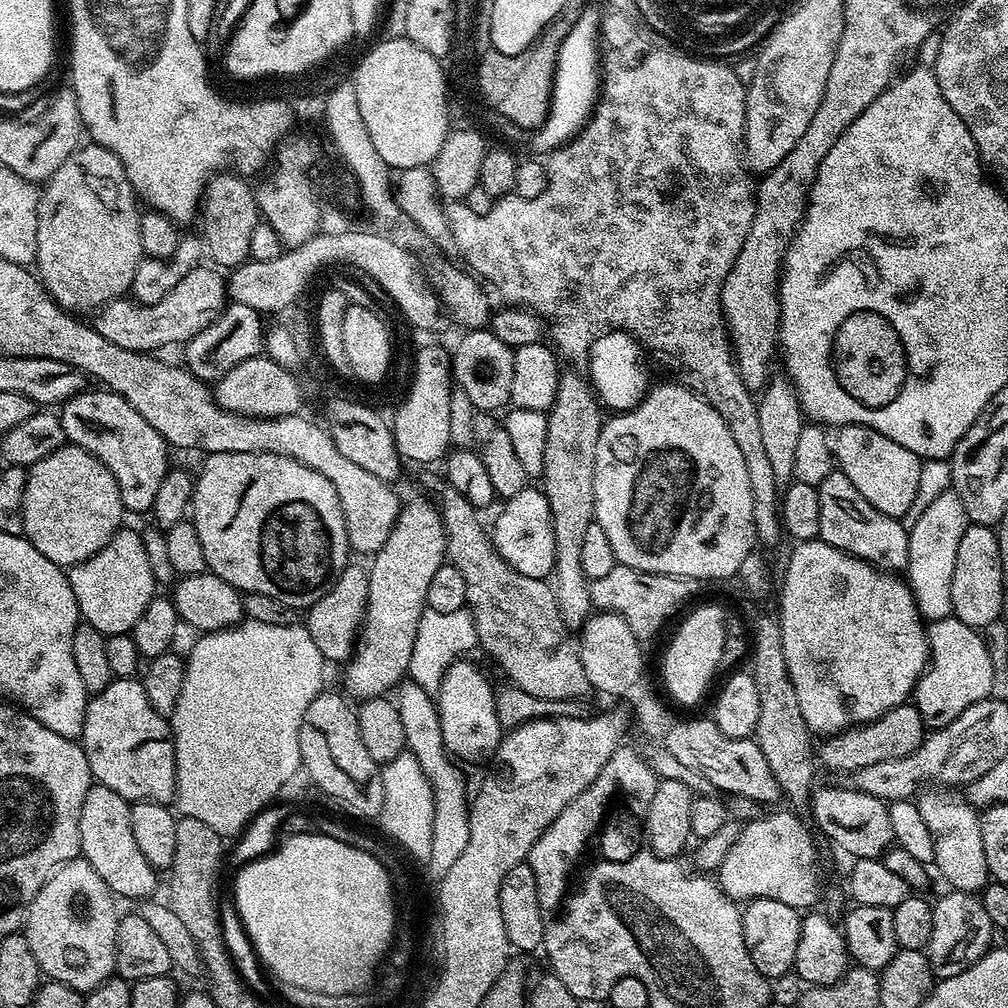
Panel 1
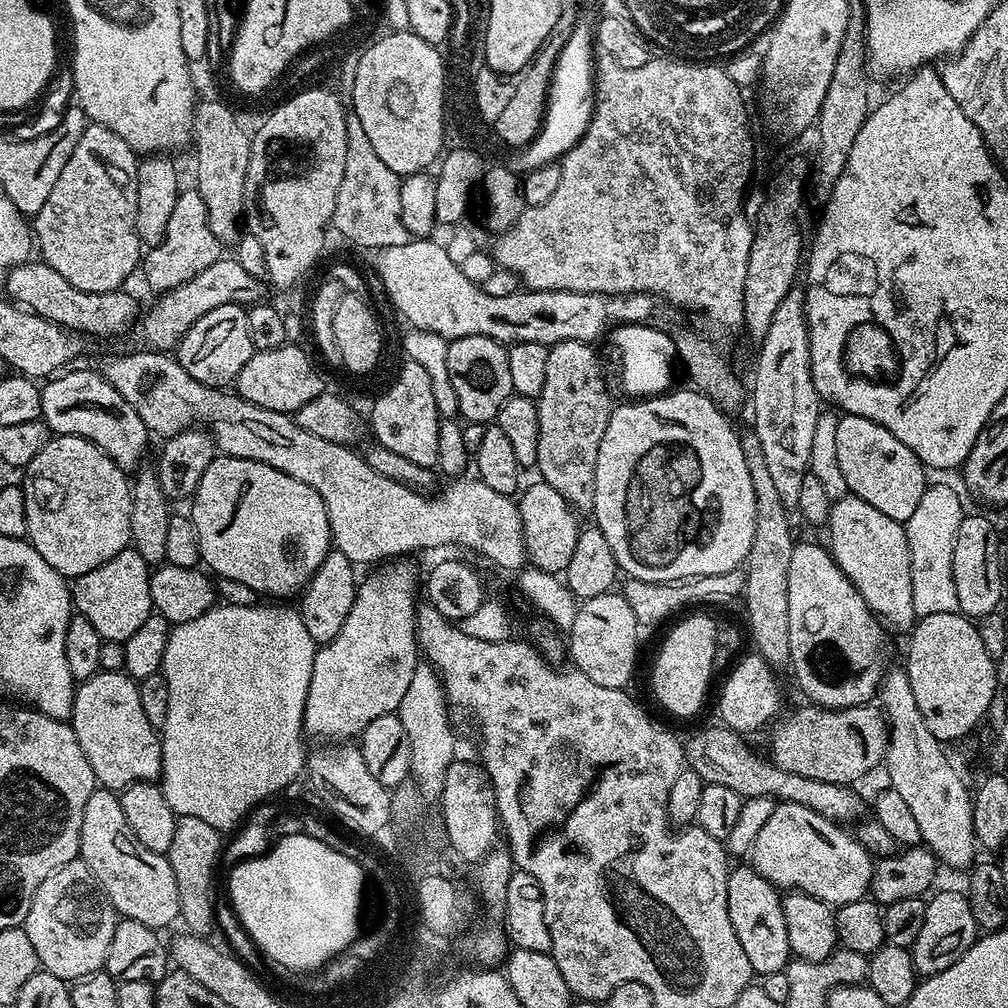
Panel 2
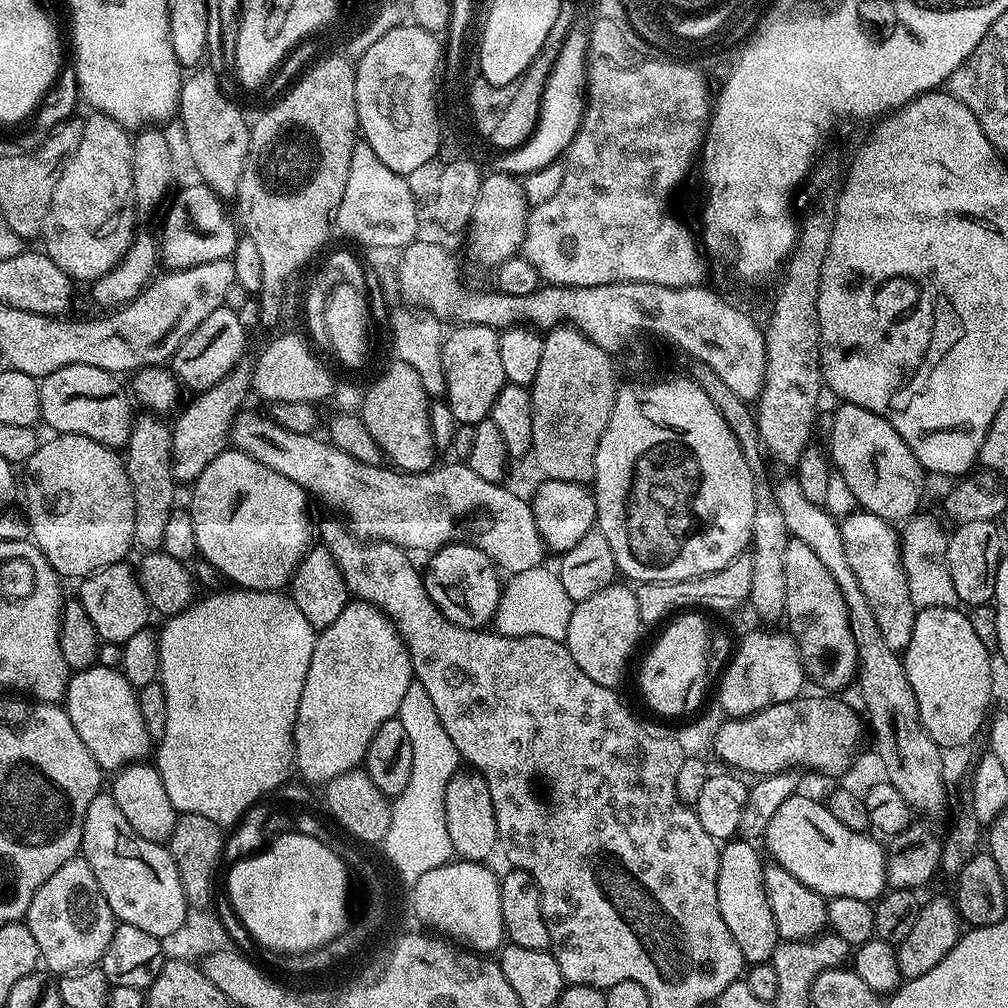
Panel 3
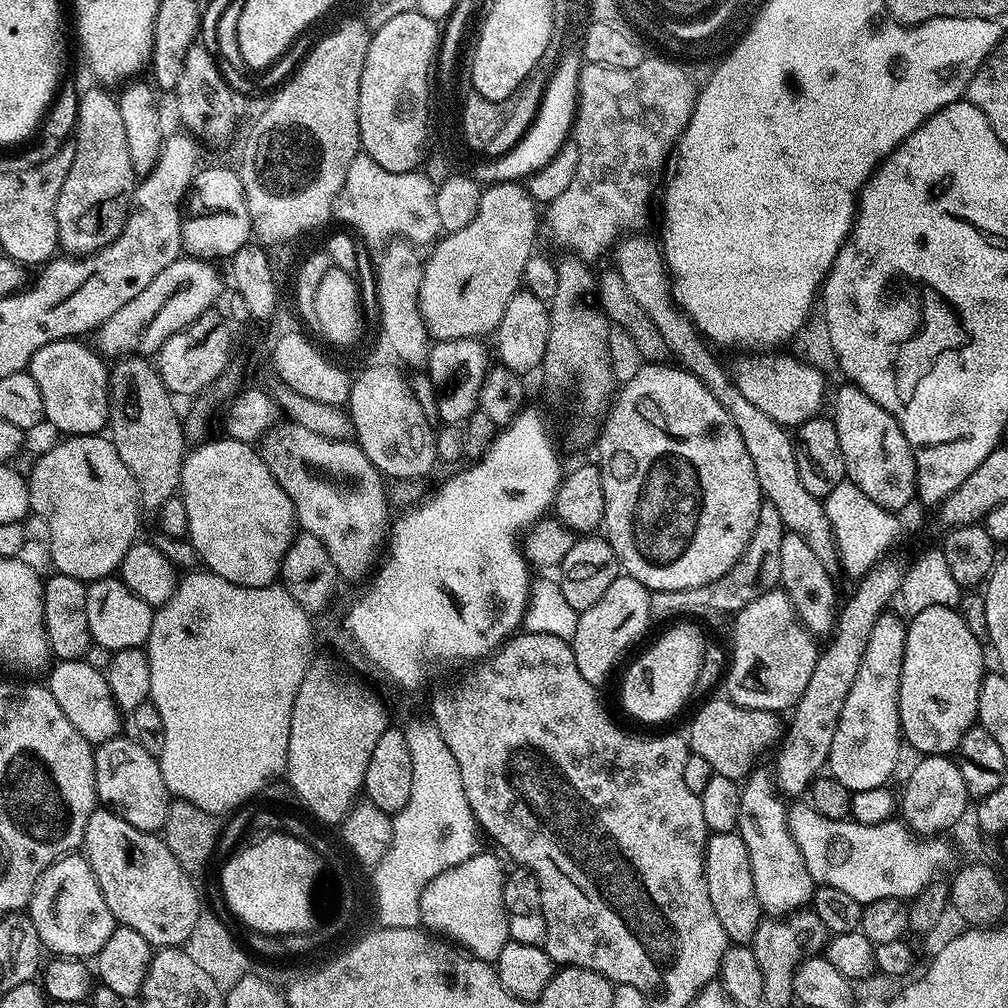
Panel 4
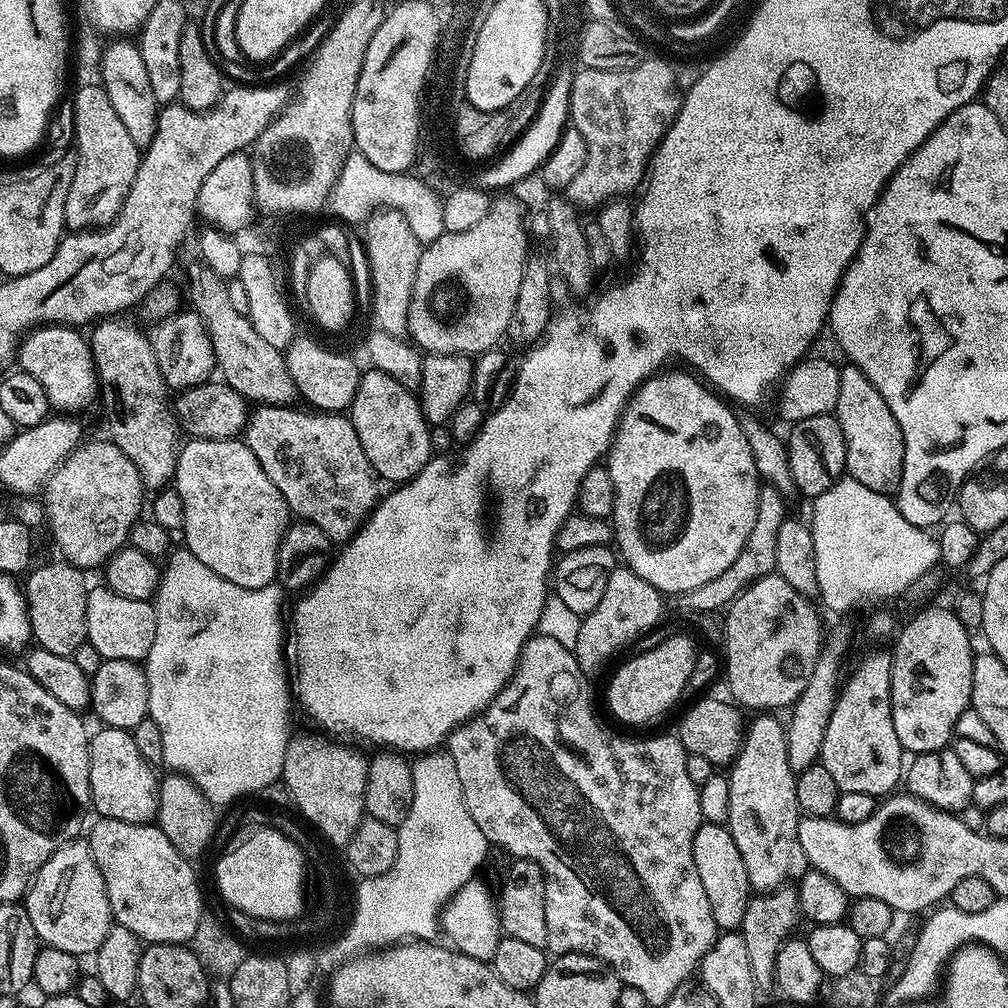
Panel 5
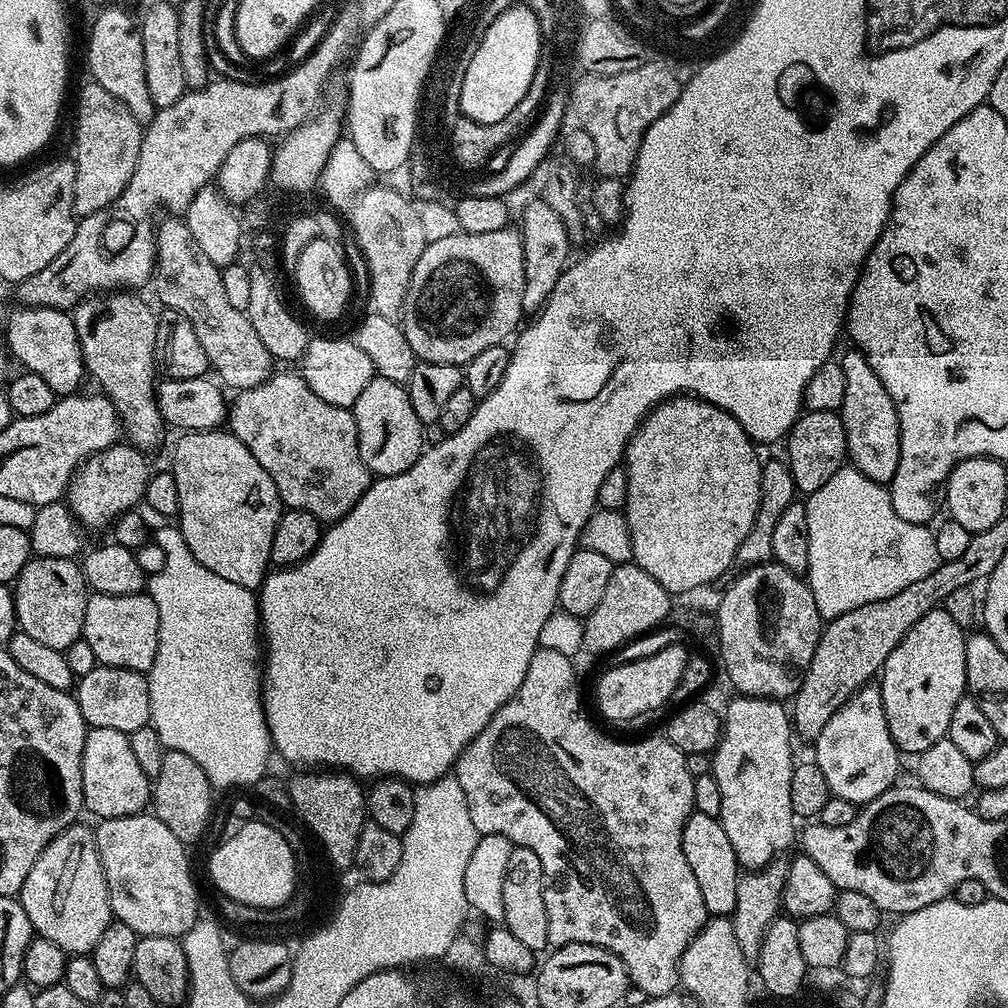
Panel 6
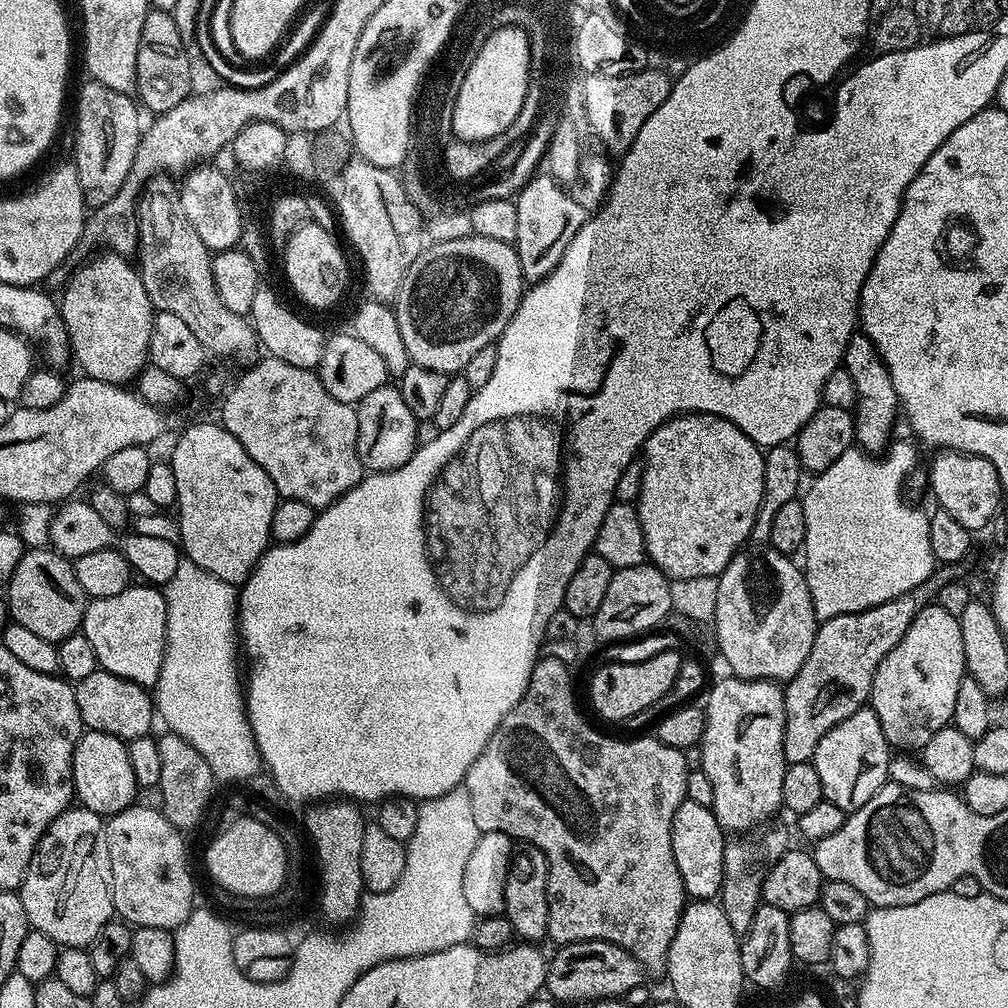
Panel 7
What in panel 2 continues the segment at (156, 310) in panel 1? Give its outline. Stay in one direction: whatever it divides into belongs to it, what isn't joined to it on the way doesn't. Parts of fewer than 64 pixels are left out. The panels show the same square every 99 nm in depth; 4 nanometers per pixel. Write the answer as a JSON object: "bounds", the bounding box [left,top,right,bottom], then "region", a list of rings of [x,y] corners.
{"bounds":[7,262,137,336],"region":[[[43,262],[19,264],[16,268],[11,269],[7,276],[9,292],[7,292],[7,295],[19,307],[32,312],[35,316],[41,316],[50,322],[60,324],[70,332],[77,334],[85,334],[84,332],[86,332],[90,336],[120,336],[132,323],[132,327],[137,323],[136,300],[130,293],[124,292],[125,290],[117,290],[115,292],[78,290],[78,286],[70,286],[70,282],[66,282],[66,278],[62,278],[62,274],[58,274],[58,270],[54,270],[49,264]]]}

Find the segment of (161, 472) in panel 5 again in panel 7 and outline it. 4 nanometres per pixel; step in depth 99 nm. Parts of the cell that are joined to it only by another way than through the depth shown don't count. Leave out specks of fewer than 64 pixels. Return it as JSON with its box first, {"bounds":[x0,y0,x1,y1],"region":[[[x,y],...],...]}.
{"bounds":[58,254,154,386],"region":[[[107,254],[101,260],[92,260],[84,264],[72,276],[68,289],[64,292],[64,301],[58,304],[62,327],[68,333],[71,355],[80,363],[80,368],[89,380],[101,380],[107,384],[128,386],[139,377],[149,363],[148,347],[152,333],[154,309],[142,286],[142,278],[131,259],[120,254]]]}

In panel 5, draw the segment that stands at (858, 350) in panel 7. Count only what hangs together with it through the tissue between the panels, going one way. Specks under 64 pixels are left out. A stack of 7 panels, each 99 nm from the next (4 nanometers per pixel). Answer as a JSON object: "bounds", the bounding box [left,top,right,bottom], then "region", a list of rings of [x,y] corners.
{"bounds":[834,363,904,496],"region":[[[845,363],[840,368],[838,382],[838,402],[834,413],[837,422],[842,426],[842,434],[846,438],[847,475],[853,480],[862,482],[862,486],[870,486],[870,490],[880,492],[884,496],[892,496],[900,488],[902,482],[902,466],[904,465],[904,439],[902,430],[890,414],[890,406],[874,390],[874,386],[853,364]]]}

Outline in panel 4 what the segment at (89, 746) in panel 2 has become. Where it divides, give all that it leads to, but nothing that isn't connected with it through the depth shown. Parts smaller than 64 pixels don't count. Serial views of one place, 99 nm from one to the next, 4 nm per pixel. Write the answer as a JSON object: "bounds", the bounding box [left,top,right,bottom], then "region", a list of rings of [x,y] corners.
{"bounds":[46,660,122,746],"region":[[[62,660],[53,663],[46,686],[54,694],[58,706],[62,706],[62,714],[74,722],[74,730],[82,734],[88,743],[95,746],[113,740],[122,732],[122,713],[110,694],[108,678],[104,672],[94,670],[83,660]]]}

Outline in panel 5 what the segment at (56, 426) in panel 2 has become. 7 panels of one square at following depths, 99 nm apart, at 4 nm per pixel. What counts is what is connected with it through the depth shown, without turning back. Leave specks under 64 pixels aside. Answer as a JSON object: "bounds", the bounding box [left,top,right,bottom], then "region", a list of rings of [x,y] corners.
{"bounds":[18,326,98,414],"region":[[[41,326],[24,337],[18,349],[19,371],[30,374],[46,390],[46,398],[60,414],[76,414],[88,408],[98,396],[96,362],[92,358],[92,345],[85,333],[72,326]]]}

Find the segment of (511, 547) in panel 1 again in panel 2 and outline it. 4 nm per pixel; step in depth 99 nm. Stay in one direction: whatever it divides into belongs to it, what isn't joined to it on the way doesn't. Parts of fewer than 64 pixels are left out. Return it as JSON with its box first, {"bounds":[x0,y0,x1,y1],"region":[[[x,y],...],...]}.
{"bounds":[518,479,582,574],"region":[[[537,479],[535,483],[528,489],[525,487],[518,496],[526,560],[531,567],[540,568],[544,572],[563,574],[566,566],[570,566],[574,542],[578,542],[582,524],[581,521],[576,521],[576,509],[566,502],[566,498],[562,498],[562,494],[558,494],[558,490],[554,490],[554,486],[541,479]]]}

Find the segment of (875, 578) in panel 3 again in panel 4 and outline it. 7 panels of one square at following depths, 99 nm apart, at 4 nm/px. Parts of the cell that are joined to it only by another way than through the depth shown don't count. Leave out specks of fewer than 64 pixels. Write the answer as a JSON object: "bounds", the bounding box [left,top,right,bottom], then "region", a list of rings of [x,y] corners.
{"bounds":[827,610,907,793],"region":[[[885,610],[874,622],[870,631],[869,644],[865,653],[861,655],[861,664],[858,666],[857,677],[854,678],[850,692],[843,703],[841,717],[838,718],[837,729],[834,730],[833,742],[827,760],[827,771],[833,780],[842,782],[851,793],[858,790],[874,790],[885,787],[889,783],[892,771],[900,760],[900,744],[902,748],[902,733],[900,731],[900,675],[902,674],[902,662],[906,654],[907,623],[892,613]]]}

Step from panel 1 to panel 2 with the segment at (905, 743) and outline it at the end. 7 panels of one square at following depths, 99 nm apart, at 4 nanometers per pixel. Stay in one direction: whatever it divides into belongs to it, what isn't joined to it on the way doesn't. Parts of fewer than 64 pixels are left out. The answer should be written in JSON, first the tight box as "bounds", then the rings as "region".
{"bounds":[768,703,888,786],"region":[[[871,703],[853,708],[807,707],[798,709],[785,720],[777,719],[771,725],[772,741],[768,748],[772,751],[770,759],[773,764],[806,778],[818,778],[818,782],[852,786],[857,783],[855,780],[862,779],[867,772],[885,763],[888,755],[888,722],[879,707]]]}

